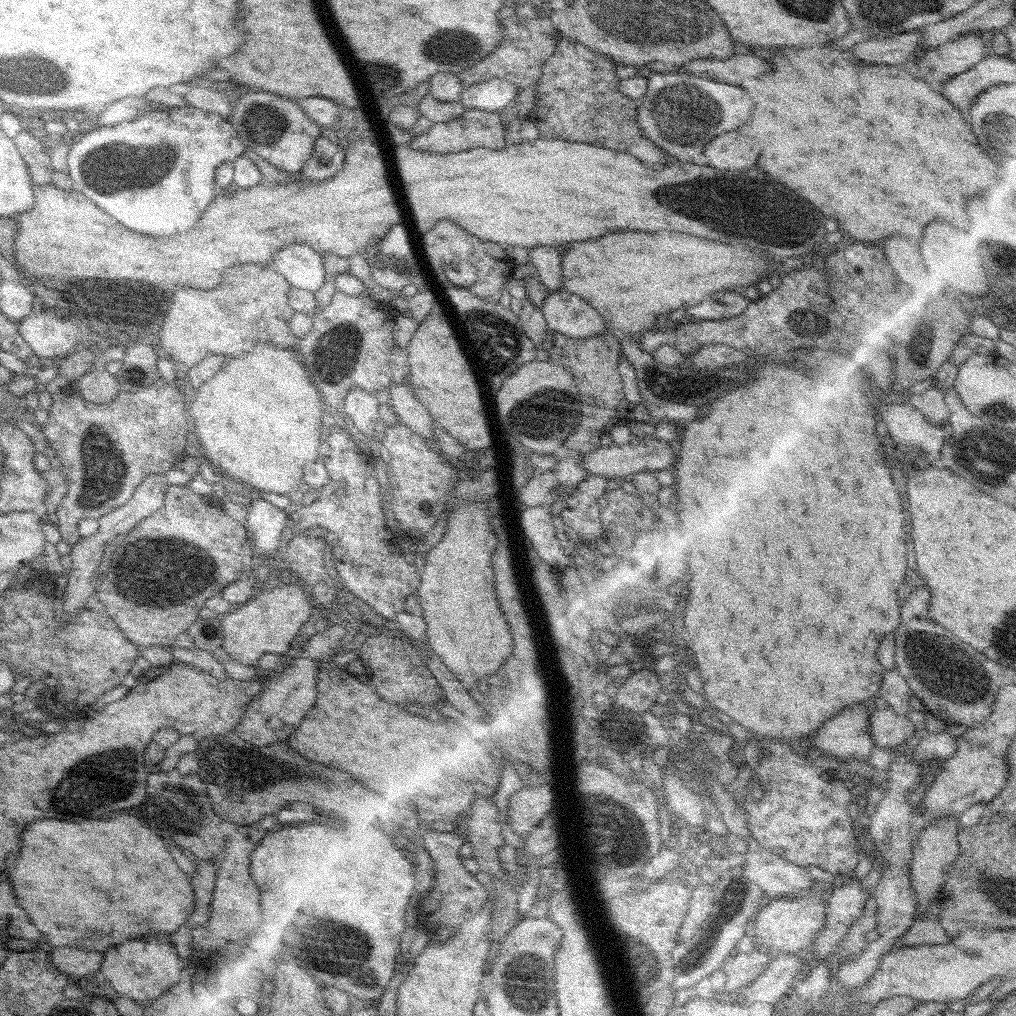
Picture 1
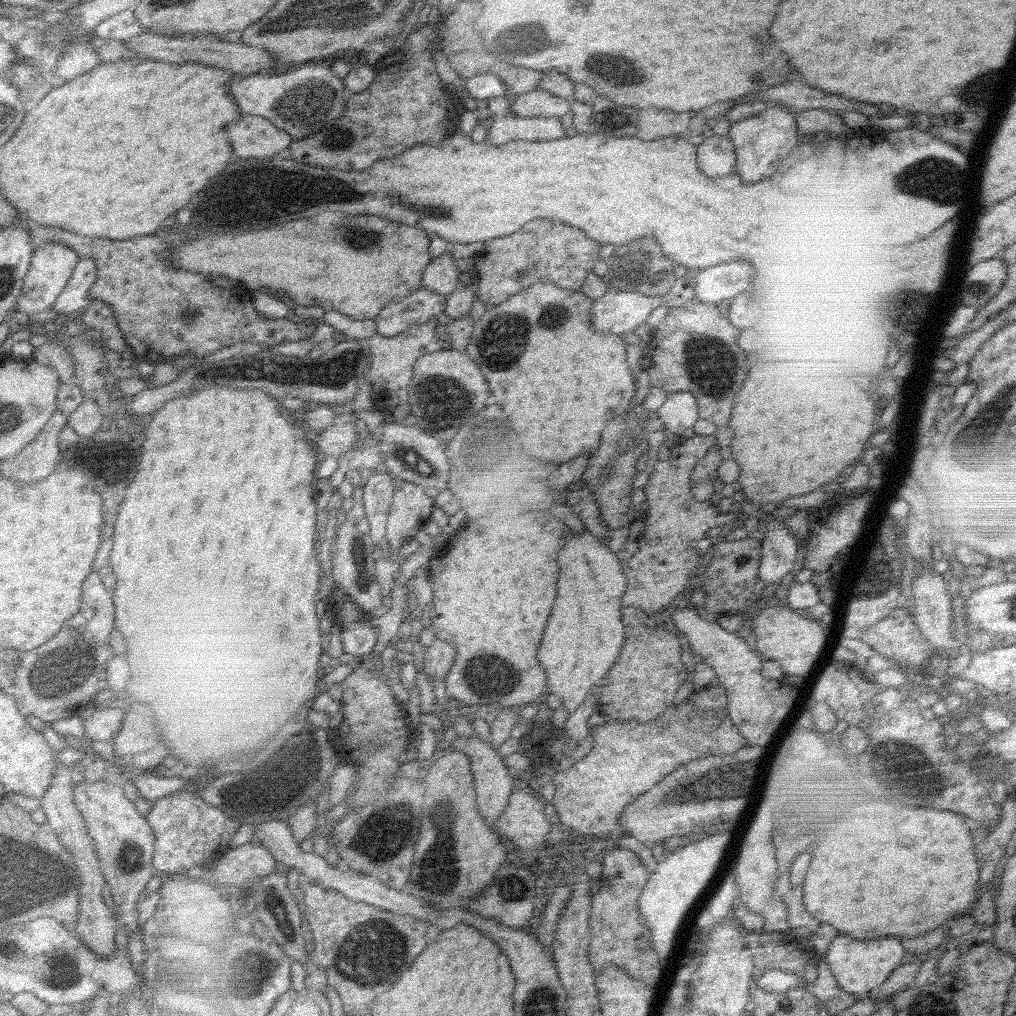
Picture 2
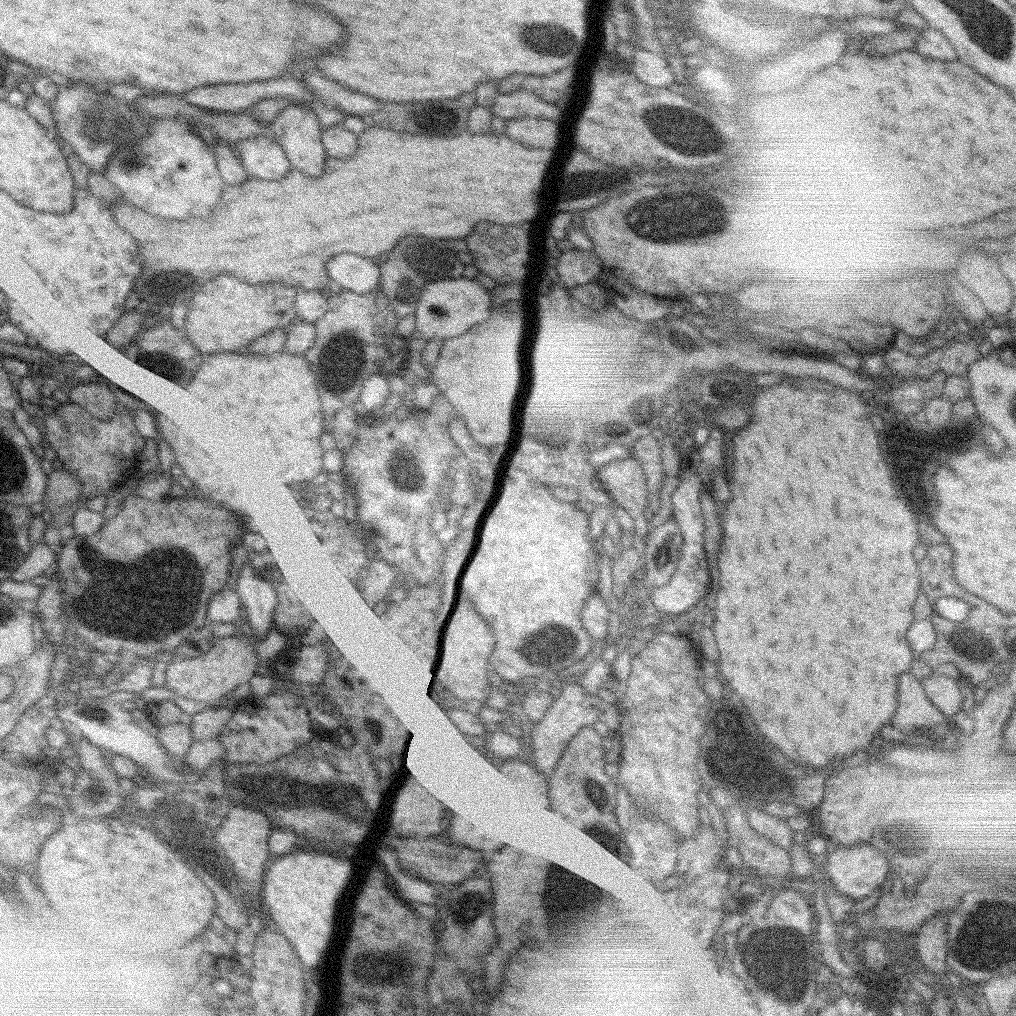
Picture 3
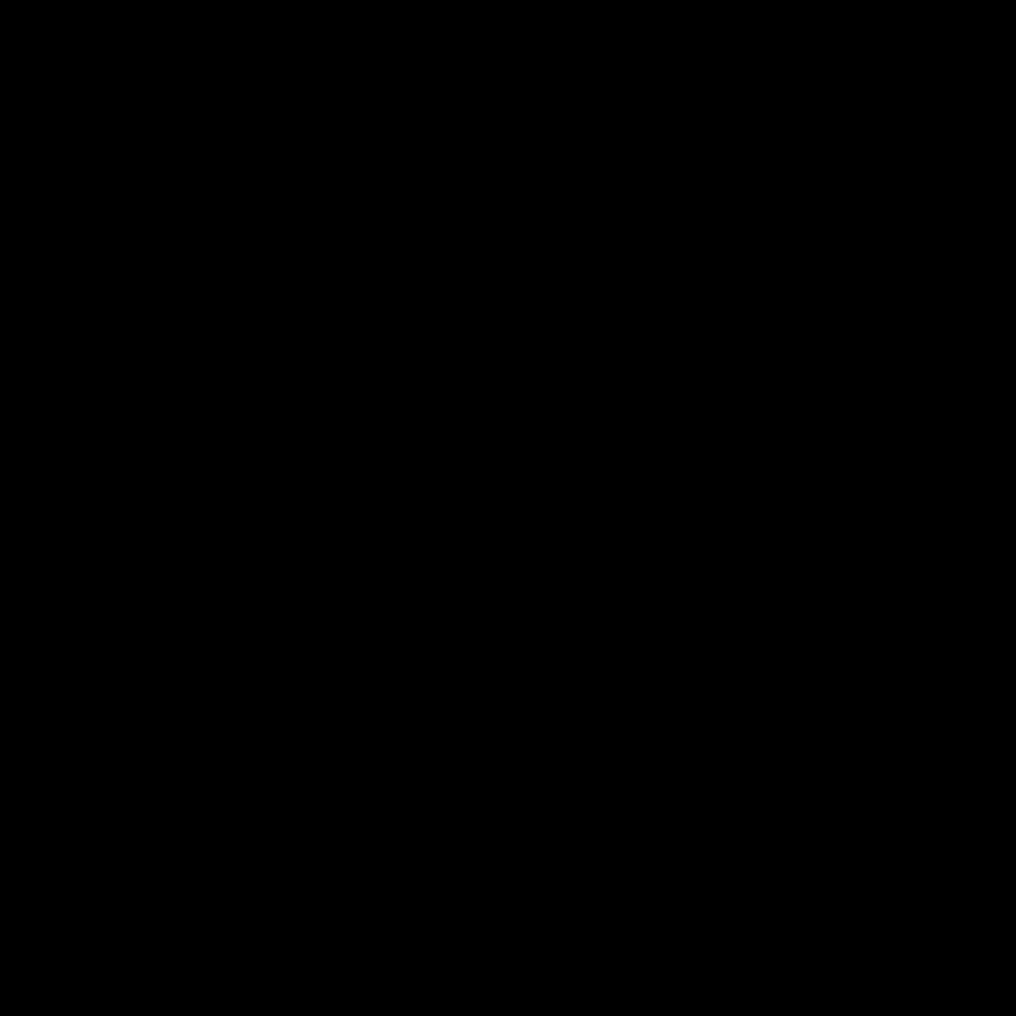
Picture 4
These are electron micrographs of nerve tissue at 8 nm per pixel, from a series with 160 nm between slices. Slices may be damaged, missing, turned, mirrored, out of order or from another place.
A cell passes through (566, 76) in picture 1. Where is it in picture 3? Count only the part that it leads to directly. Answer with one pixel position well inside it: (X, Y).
(623, 123)

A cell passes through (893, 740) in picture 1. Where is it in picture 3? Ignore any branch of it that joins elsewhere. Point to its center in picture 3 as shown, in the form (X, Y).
(944, 693)

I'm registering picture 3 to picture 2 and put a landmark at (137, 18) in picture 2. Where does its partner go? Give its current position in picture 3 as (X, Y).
(889, 1)

